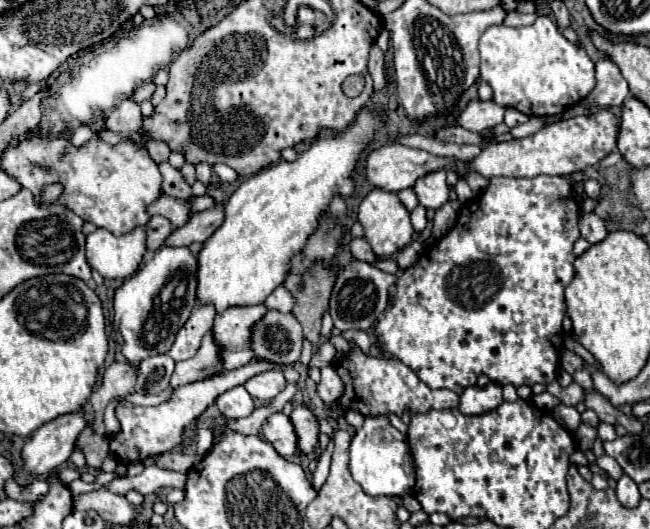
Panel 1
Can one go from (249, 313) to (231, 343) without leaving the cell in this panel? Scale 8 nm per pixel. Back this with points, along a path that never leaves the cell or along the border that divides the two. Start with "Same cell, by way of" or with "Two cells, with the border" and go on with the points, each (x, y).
Same cell, by way of (242, 328)

